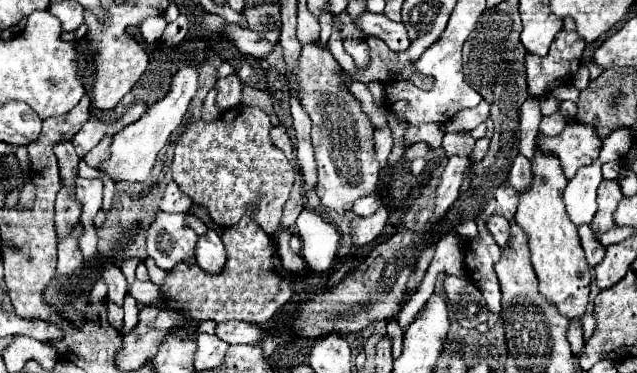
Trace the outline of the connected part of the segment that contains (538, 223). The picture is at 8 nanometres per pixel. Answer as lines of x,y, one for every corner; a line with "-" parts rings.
535,148
535,156
531,160
533,180
531,186
519,194
519,206
515,212
515,222
529,238
531,262
533,270
539,278
539,290
545,298
549,298
563,316
579,318
587,310
589,302
589,266
585,262
585,252
579,244
577,226
571,222
565,202
563,190
567,186
567,178
561,170
561,162
555,154
545,154

